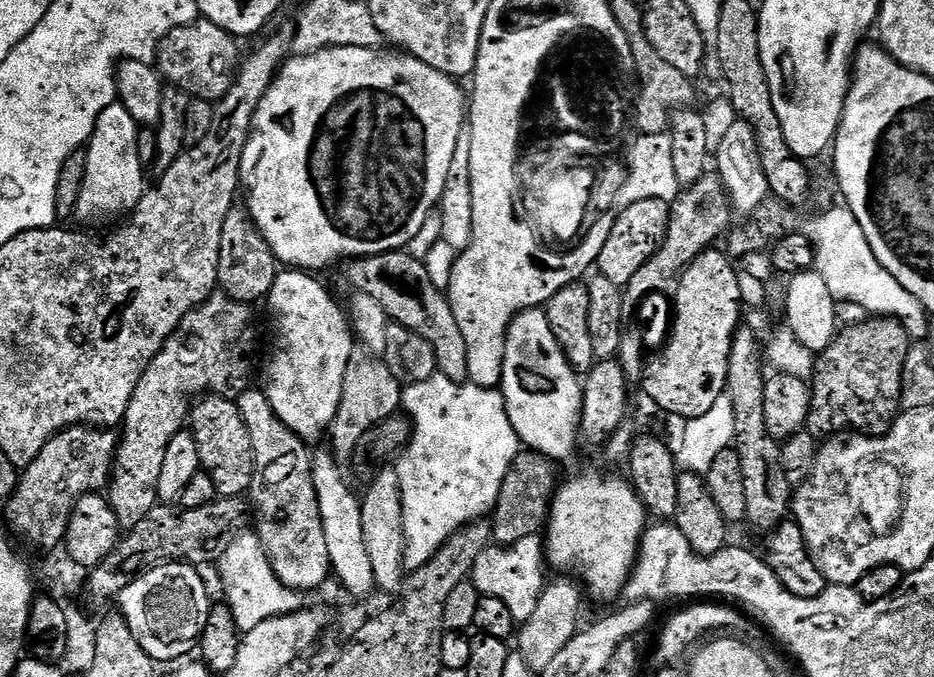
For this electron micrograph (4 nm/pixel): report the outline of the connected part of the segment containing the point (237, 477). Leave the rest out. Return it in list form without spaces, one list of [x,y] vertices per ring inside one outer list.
[[[205,395],[191,413],[190,428],[199,446],[200,467],[214,478],[217,497],[243,497],[252,487],[256,452],[252,448],[252,434],[240,412],[240,404],[227,396]]]

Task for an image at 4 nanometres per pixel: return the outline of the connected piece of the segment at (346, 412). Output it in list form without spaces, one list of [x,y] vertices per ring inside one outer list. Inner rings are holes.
[[[364,350],[357,355],[352,368],[347,374],[347,384],[344,387],[343,402],[340,404],[340,414],[336,424],[333,425],[334,446],[333,455],[345,476],[353,473],[354,454],[357,444],[362,441],[364,434],[368,433],[382,420],[394,416],[403,401],[403,387],[399,384],[391,368],[381,360],[381,357]]]

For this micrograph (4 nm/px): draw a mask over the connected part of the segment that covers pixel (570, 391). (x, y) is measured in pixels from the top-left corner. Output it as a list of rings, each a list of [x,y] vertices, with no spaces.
[[[530,306],[525,312],[518,313],[508,328],[502,391],[508,417],[525,449],[540,452],[557,462],[568,460],[575,454],[576,440],[578,444],[581,439],[584,385],[560,339],[554,334],[543,307]]]

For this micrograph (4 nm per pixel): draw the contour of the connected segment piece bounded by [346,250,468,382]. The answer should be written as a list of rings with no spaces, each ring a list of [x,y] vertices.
[[[406,250],[383,252],[381,255],[362,256],[351,259],[346,276],[355,291],[369,294],[381,303],[388,318],[414,334],[422,334],[436,351],[439,371],[457,382],[468,375],[468,350],[462,330],[458,330],[458,318],[450,306],[447,295],[432,281],[428,264],[414,258]]]

